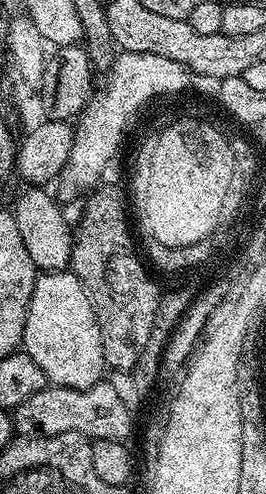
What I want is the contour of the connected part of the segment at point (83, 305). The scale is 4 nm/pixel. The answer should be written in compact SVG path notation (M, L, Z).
M73 271L41 272L38 275L25 319L23 350L33 359L35 366L43 370L46 381L50 385L83 390L102 383L107 365L103 354L103 338L99 330L99 322L93 309L93 299L89 297L83 282L79 282L79 278Z

